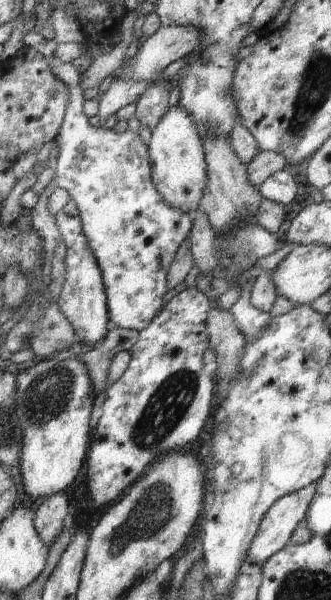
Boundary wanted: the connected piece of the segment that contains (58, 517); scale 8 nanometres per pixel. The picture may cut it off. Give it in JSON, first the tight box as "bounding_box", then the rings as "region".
{"bounding_box":[34,495,68,549],"region":[[[66,495],[48,496],[34,514],[34,527],[47,549],[56,541],[63,530],[64,519],[68,516]]]}

